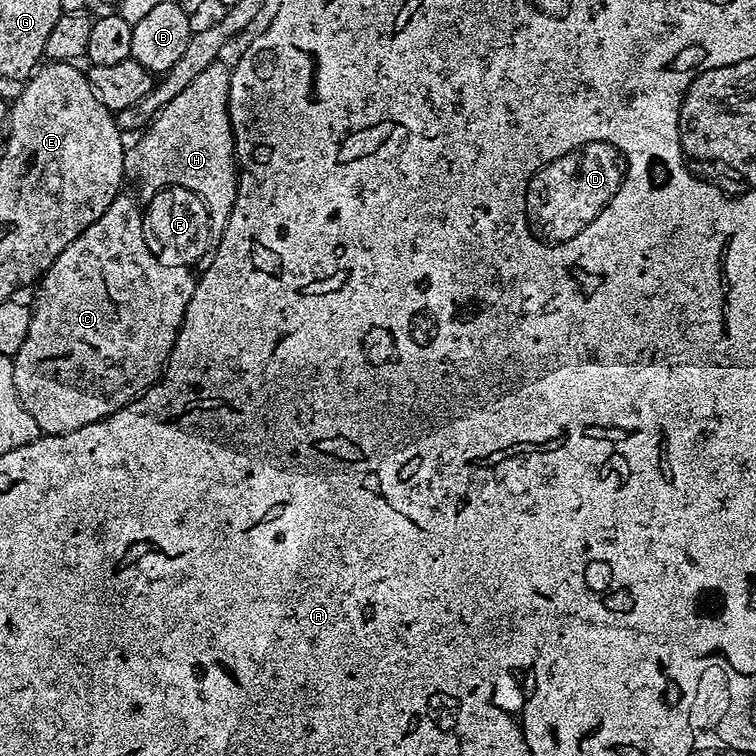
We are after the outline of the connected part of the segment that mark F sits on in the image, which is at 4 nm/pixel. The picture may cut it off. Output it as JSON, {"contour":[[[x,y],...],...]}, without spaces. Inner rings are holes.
{"contour":[[[176,185],[159,189],[152,196],[142,212],[143,238],[146,240],[147,248],[162,266],[193,267],[204,254],[205,234],[208,234],[208,208],[204,200],[196,192]]]}

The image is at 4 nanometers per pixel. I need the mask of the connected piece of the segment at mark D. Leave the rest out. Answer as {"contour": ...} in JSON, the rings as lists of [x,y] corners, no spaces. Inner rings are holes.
{"contour":[[[580,140],[580,144],[564,148],[560,156],[532,168],[532,176],[524,180],[524,232],[540,248],[564,248],[564,244],[580,240],[612,208],[612,200],[624,192],[628,172],[632,172],[628,152],[620,144],[612,144],[612,140]]]}

